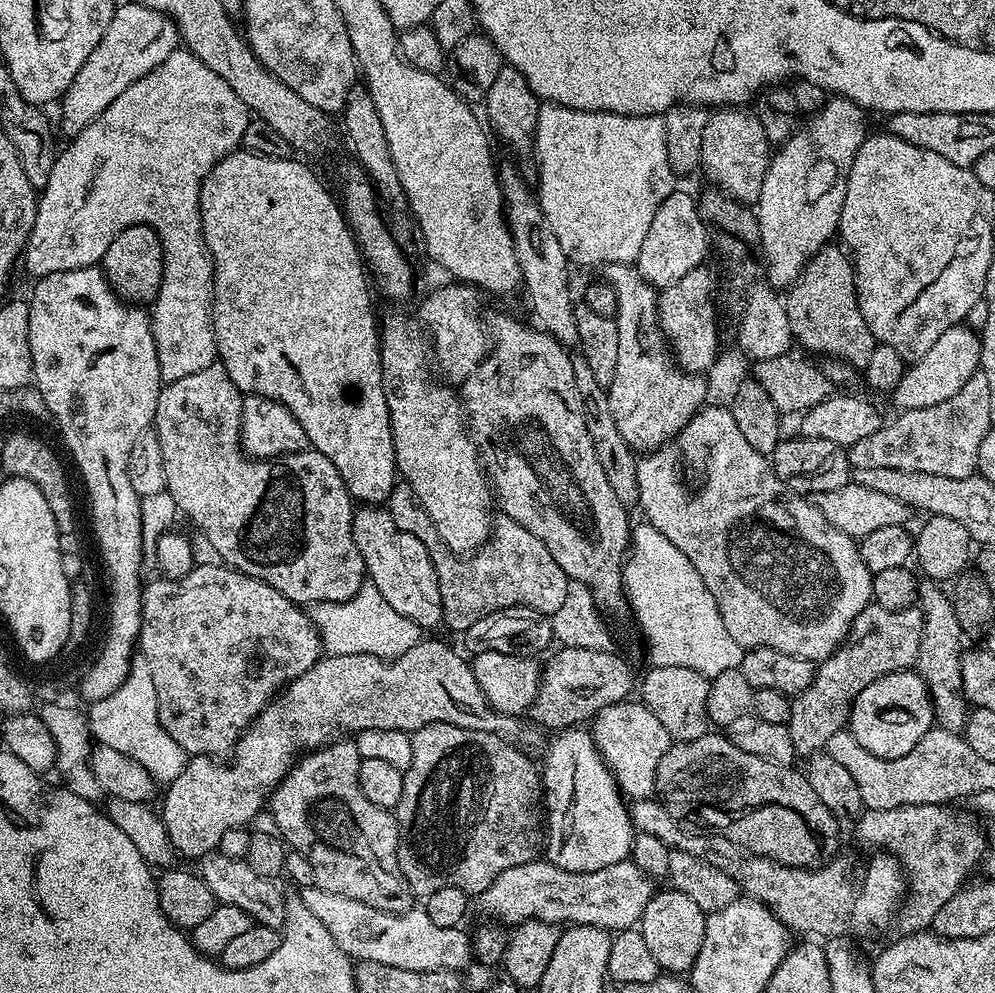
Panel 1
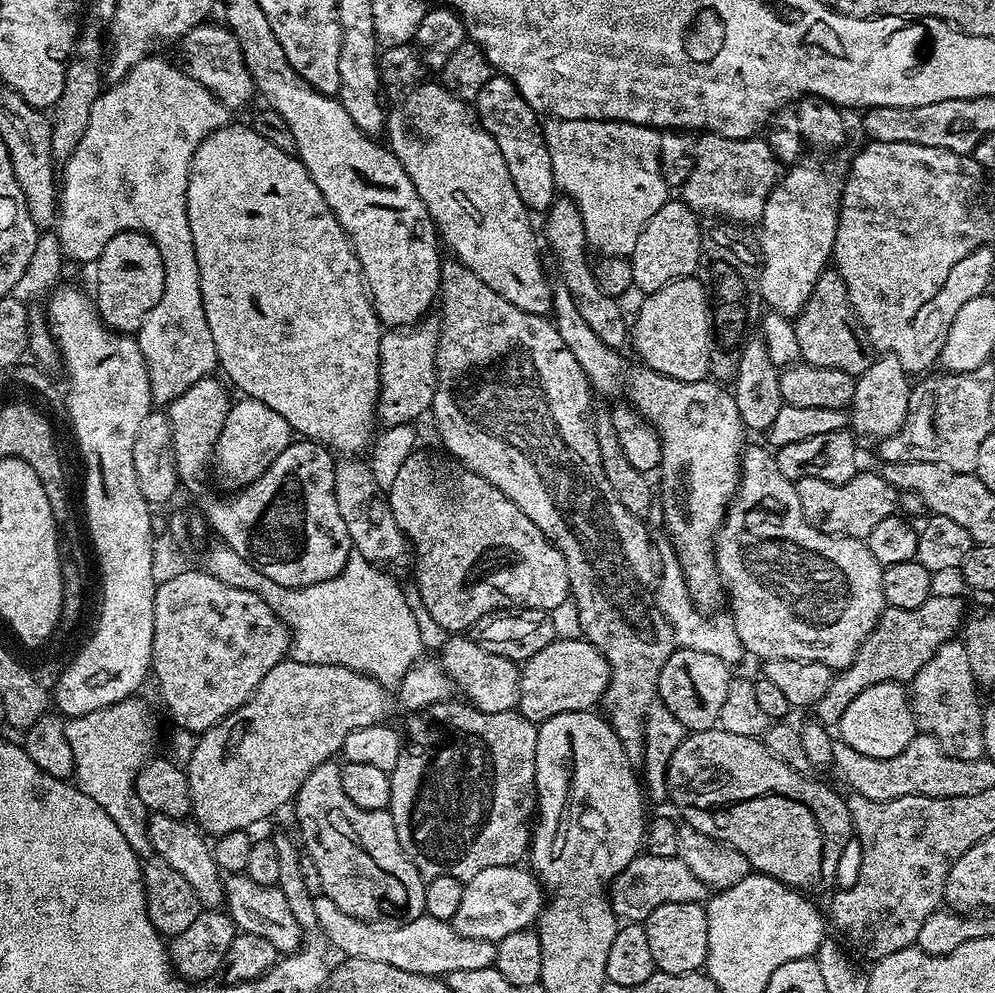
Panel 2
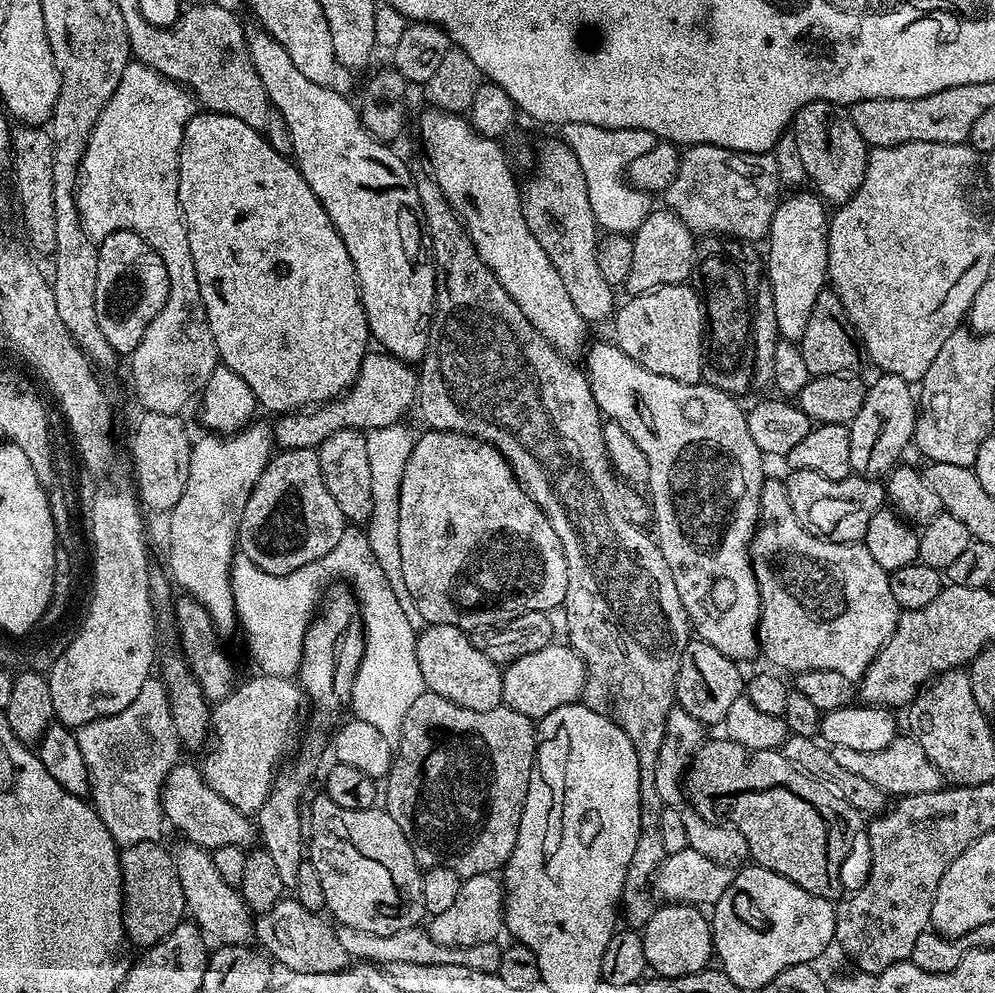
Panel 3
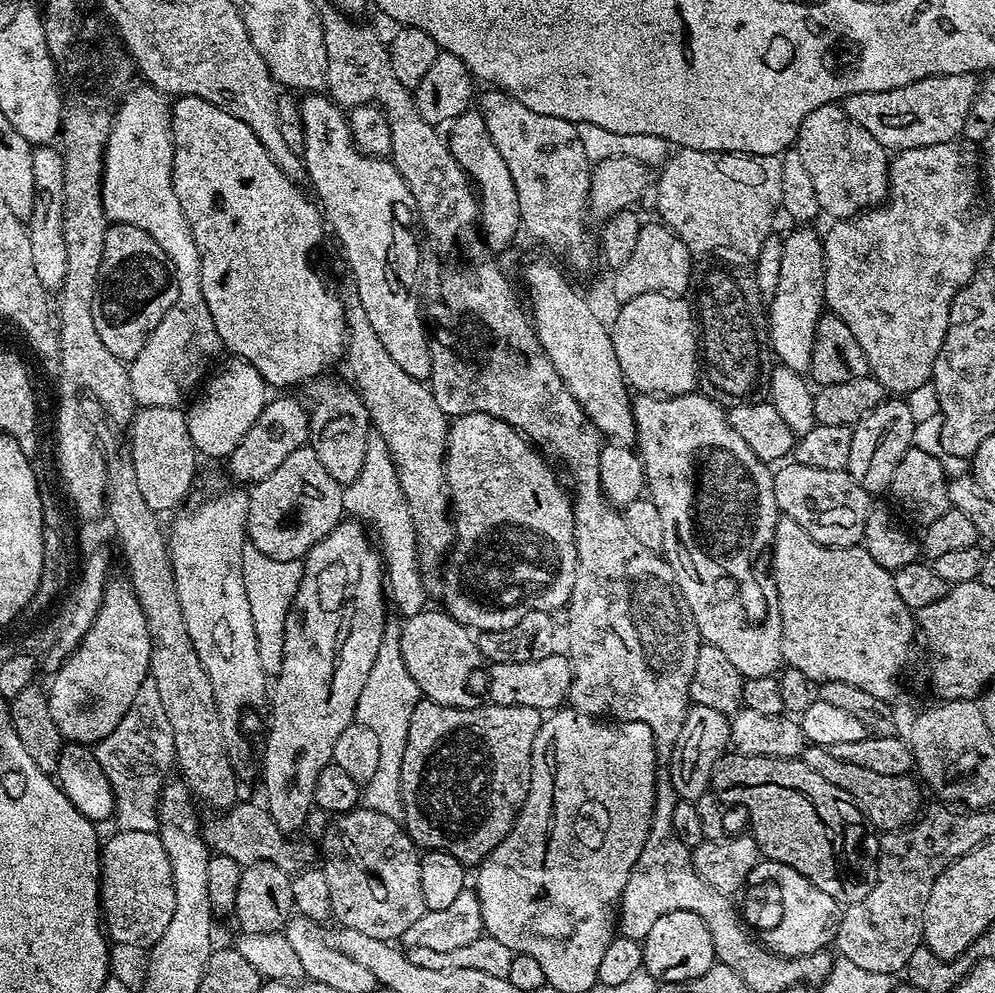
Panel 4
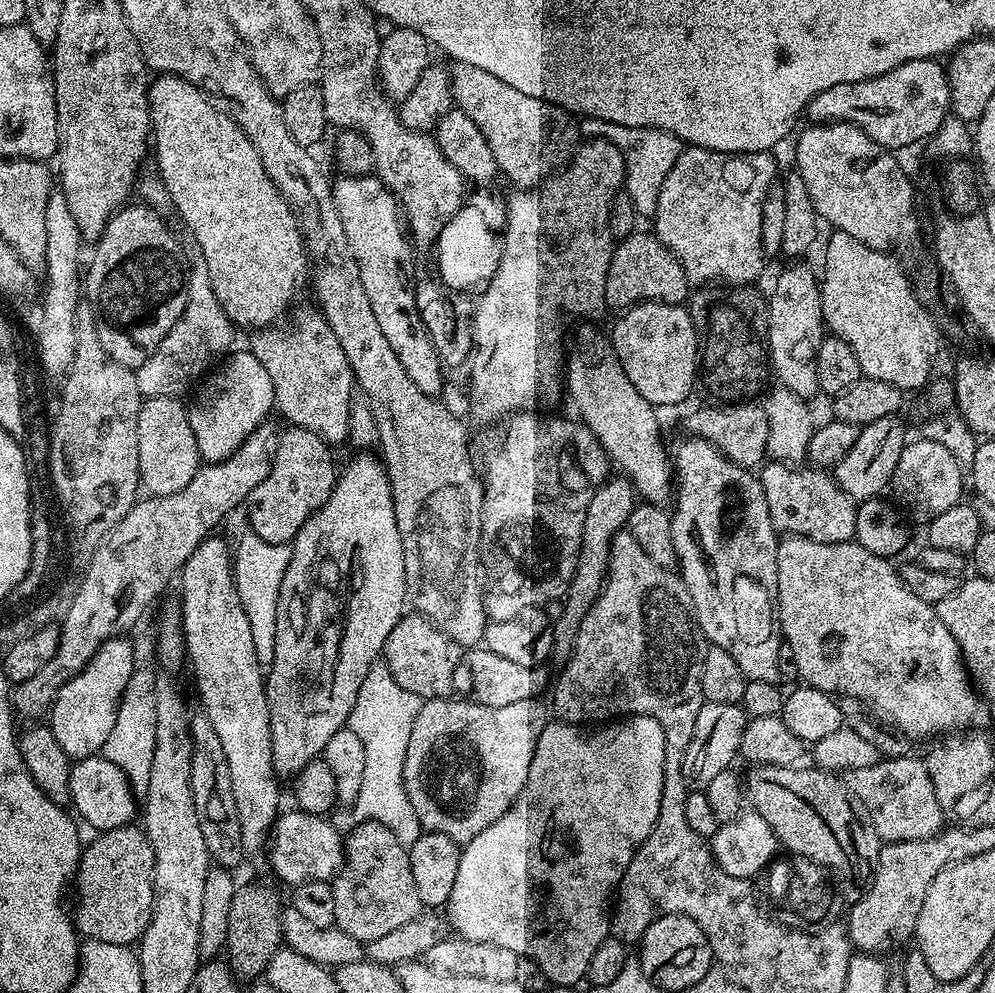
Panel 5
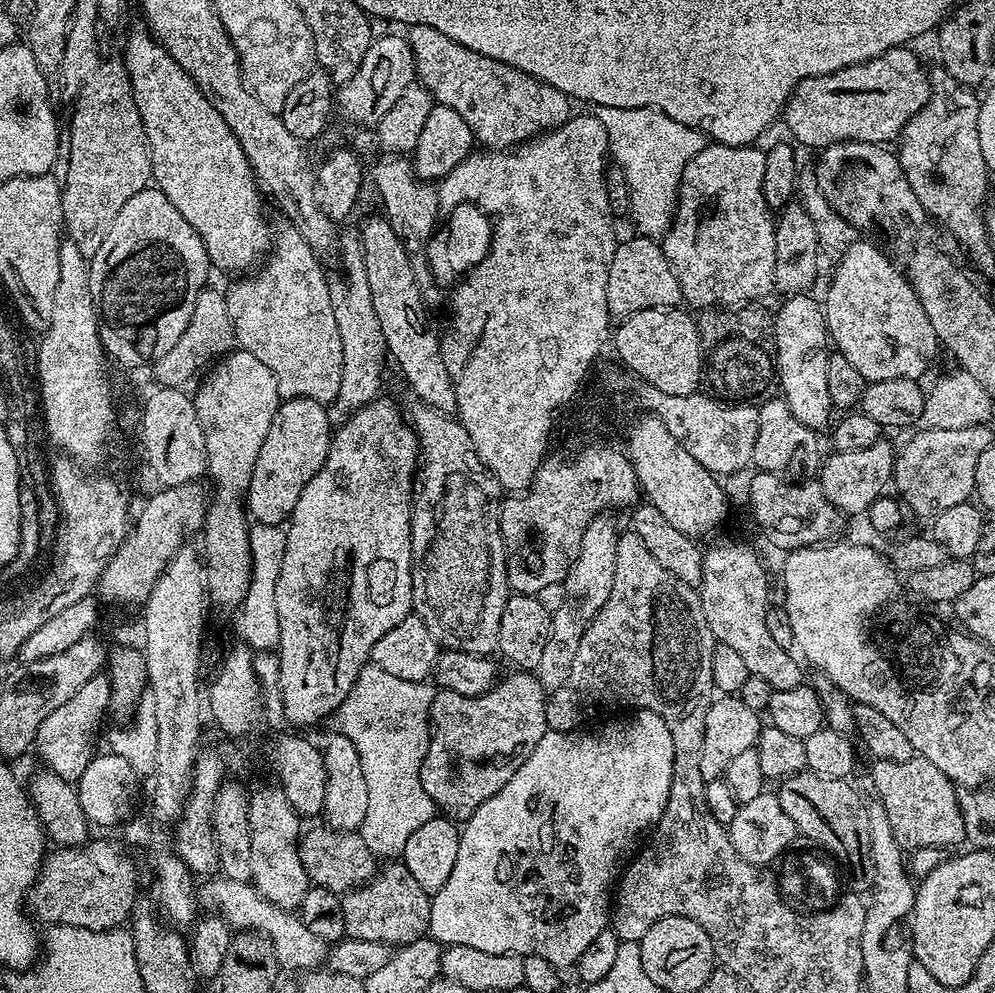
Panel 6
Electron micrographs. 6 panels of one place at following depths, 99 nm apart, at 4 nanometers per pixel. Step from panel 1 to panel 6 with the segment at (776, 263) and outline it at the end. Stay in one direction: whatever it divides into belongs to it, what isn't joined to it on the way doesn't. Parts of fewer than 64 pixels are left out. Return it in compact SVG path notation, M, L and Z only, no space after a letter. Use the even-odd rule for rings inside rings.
M812 294L790 296L783 303L784 305L777 312L774 312L778 388L779 391L784 391L781 392L782 399L790 406L794 418L798 418L798 422L802 422L802 426L813 430L820 430L820 427L824 423L827 425L834 416L834 409L830 402L830 390L826 386L830 383L826 378L826 362L830 355L830 337L828 335L828 328L824 324L824 310L821 301L817 297L815 300Z

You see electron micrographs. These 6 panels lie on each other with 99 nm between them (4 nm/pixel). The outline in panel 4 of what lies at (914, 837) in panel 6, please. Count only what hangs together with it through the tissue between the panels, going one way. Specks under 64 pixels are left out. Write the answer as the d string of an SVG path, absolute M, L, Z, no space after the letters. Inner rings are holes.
M808 744L802 759L806 766L810 766L810 770L815 770L822 778L826 778L826 782L838 786L838 790L846 790L846 794L852 796L859 808L860 815L871 827L873 824L874 827L880 828L881 833L906 828L921 815L920 792L916 789L917 781L911 775L878 774L875 770L854 766L854 762L842 762L842 758L834 758L832 751L823 748L821 744Z

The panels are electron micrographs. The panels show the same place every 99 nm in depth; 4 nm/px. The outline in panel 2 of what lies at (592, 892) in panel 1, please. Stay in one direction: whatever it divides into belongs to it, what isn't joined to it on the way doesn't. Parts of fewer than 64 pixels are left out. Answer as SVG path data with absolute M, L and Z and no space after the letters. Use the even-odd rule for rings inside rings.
M641 854L635 856L618 874L613 878L610 885L610 903L612 912L624 922L643 922L648 915L658 906L666 906L670 902L690 902L699 904L707 901L710 896L710 889L690 871L690 866L682 862L679 856L674 855L670 858L658 858ZM490 866L464 885L462 902L451 924L465 938L497 941L523 928L532 928L544 911L546 892L535 872L524 866Z

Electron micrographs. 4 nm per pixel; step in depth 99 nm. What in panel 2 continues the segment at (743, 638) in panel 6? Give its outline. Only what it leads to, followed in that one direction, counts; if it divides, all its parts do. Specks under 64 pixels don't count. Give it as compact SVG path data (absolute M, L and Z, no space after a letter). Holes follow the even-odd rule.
M563 282L552 284L551 319L554 321L558 334L562 334L562 342L570 349L570 354L578 358L578 366L586 374L593 393L604 396L620 396L648 425L658 434L662 446L662 458L658 469L660 488L658 484L658 508L664 511L664 524L668 527L667 535L681 564L690 598L701 610L716 610L726 600L724 584L720 580L720 572L716 569L716 533L724 525L724 515L728 513L728 505L736 494L740 484L740 457L744 455L746 427L735 405L733 393L727 387L709 378L698 382L682 382L669 376L658 374L652 368L637 366L631 372L621 353L614 348L608 348L590 326L578 314L574 306L574 298L570 298L570 290L566 290Z

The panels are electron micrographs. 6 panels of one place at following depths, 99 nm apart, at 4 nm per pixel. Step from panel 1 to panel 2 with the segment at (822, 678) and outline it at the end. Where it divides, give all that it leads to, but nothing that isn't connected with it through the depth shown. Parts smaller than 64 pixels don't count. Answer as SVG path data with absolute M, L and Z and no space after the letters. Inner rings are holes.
M934 594L922 602L922 606L914 606L914 610L885 607L872 633L860 643L854 662L833 675L830 690L826 690L816 704L815 719L825 726L839 725L842 714L846 714L846 706L850 706L850 702L854 702L864 688L878 686L878 682L910 682L918 670L934 658L936 651L961 631L965 619L966 607L956 596Z

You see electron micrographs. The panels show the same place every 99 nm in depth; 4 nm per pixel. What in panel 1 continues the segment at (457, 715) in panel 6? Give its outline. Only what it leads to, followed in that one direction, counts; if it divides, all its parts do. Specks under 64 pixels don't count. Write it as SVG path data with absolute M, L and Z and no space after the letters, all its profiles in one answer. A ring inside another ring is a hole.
M434 722L422 726L418 731L411 733L412 761L404 774L402 782L402 798L394 809L396 825L400 831L400 841L396 847L398 866L410 886L413 897L427 898L434 894L434 890L442 890L442 886L458 886L458 890L475 894L486 890L502 870L510 870L510 866L522 866L526 862L537 859L546 844L546 805L542 791L542 776L532 765L532 760L517 745L510 740L504 740L498 734L483 732L482 730L466 730L462 726L454 726L446 722Z

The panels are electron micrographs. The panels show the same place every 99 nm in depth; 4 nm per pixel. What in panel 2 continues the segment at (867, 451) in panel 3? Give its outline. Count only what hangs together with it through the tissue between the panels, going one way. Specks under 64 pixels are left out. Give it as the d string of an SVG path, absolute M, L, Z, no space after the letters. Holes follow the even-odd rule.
M884 354L873 359L870 370L866 370L862 375L856 377L856 389L850 405L851 431L863 443L865 440L872 446L879 445L881 440L896 435L906 422L912 390L910 373L904 369L902 362L898 362L898 358Z

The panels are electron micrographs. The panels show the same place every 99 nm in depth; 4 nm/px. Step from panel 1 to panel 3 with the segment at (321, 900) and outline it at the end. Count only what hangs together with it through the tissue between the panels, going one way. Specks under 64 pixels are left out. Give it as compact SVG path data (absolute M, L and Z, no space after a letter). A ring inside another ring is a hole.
M342 924L336 928L336 937L338 942L342 942L342 950L346 950L348 957L360 962L371 962L377 966L387 966L394 962L418 962L418 966L449 964L450 966L470 966L470 970L482 970L495 974L502 951L501 945L496 942L465 948L442 946L438 942L434 942L434 938L430 938L427 931L420 926L402 930L398 934L379 936L370 934L366 930L354 930L350 926Z

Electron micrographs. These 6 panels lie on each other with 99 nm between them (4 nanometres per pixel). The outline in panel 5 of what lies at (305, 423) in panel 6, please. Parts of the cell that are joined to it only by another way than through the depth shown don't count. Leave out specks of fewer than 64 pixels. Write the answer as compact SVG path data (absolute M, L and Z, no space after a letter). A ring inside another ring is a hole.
M288 426L279 433L270 474L248 496L247 527L258 538L271 544L291 545L309 518L330 498L336 485L338 464L332 461L333 449L314 430Z

